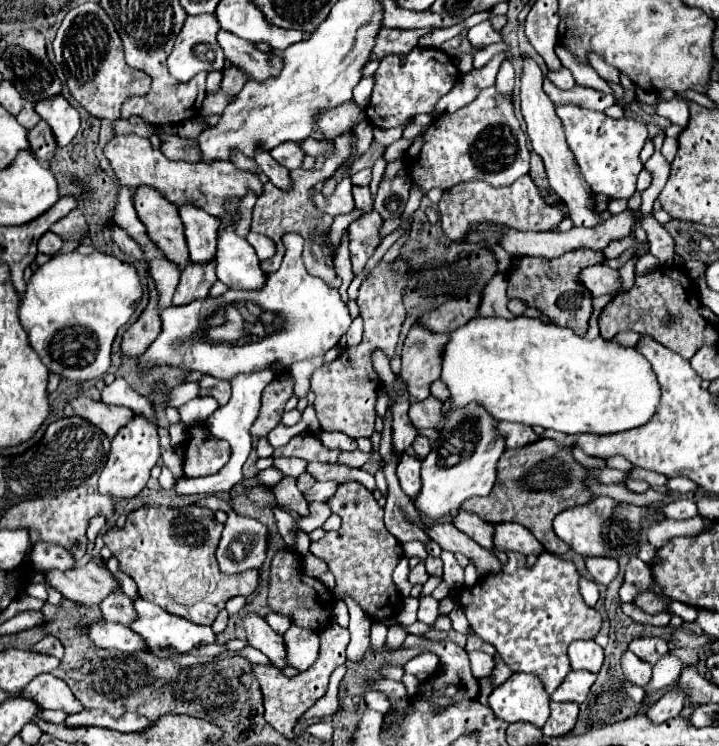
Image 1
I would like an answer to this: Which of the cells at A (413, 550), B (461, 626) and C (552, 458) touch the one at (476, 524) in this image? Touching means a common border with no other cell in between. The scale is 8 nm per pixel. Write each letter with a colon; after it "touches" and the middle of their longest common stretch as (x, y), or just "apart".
A: apart
B: apart
C: touches (478, 515)

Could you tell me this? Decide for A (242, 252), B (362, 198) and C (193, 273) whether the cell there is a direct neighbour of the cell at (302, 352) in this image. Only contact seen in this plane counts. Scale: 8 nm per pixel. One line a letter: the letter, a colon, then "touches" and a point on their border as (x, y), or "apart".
A: touches (250, 288)
B: apart
C: touches (190, 301)

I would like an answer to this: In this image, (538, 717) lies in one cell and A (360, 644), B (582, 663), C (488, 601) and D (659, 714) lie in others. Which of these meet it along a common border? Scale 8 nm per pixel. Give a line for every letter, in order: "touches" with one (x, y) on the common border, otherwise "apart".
A: apart
B: apart
C: touches (537, 677)
D: apart

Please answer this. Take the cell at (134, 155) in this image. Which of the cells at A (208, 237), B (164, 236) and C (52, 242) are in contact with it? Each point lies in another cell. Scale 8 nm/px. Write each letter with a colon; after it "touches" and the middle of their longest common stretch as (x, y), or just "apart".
A: touches (201, 209)
B: touches (158, 194)
C: apart

